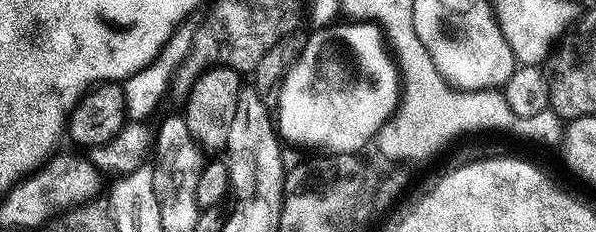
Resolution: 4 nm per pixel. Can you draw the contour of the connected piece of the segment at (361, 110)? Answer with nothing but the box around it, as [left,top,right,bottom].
[275,20,401,154]

